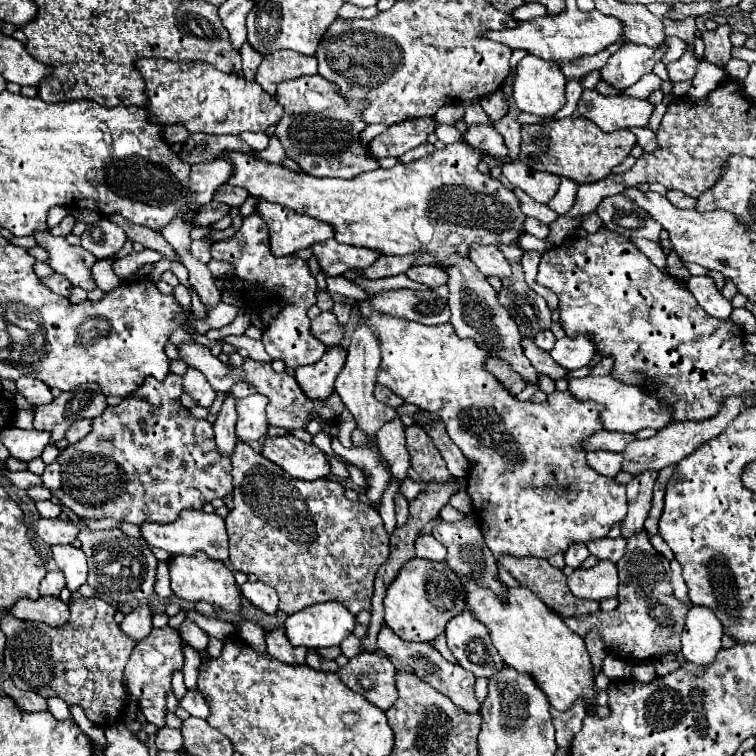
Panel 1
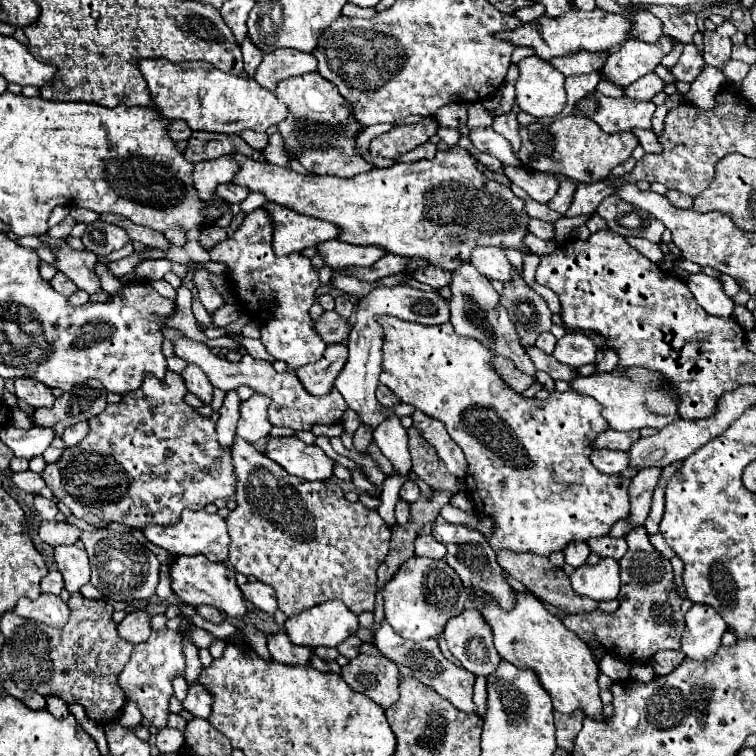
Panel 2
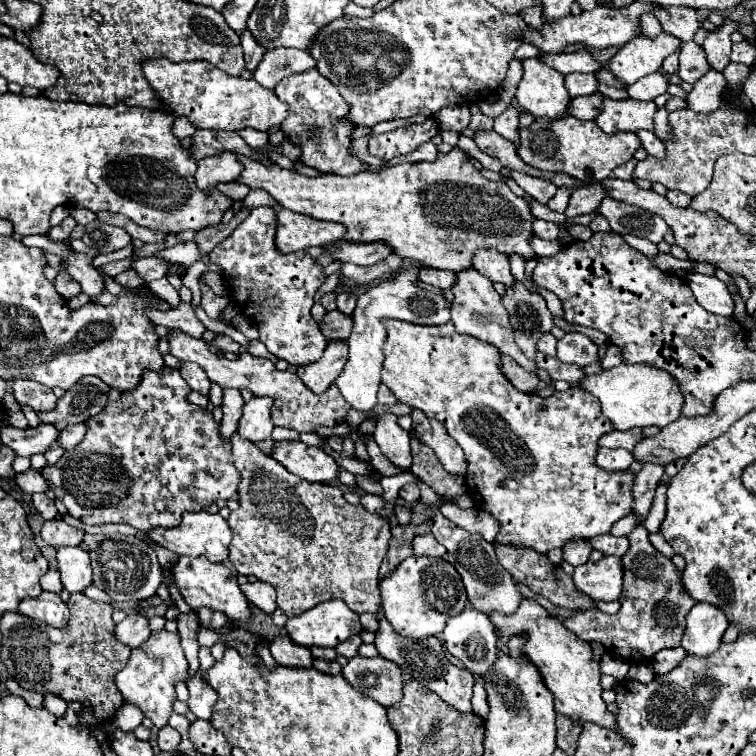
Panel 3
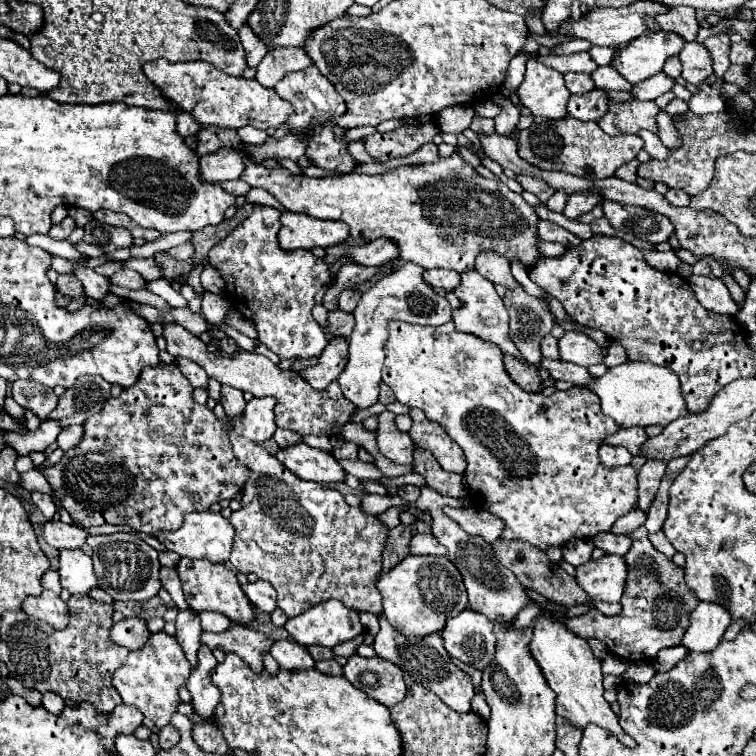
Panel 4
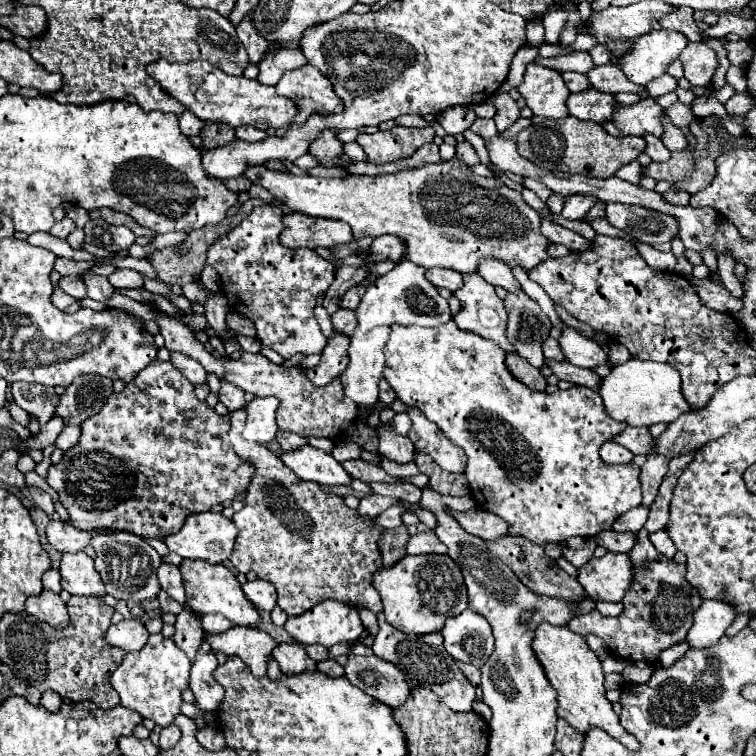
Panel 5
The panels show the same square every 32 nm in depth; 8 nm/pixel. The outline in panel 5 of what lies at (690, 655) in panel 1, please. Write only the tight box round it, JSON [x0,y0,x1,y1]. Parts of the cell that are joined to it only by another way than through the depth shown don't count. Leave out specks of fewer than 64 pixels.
[686,600,738,648]

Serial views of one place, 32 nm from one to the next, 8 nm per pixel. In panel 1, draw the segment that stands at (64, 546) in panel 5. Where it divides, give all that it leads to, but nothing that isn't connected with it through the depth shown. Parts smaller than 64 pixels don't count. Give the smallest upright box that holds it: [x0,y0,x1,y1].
[36,520,78,544]

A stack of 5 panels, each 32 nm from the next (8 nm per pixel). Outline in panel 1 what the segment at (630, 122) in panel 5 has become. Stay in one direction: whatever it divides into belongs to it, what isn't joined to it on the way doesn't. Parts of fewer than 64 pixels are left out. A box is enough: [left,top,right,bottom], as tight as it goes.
[576,90,654,132]

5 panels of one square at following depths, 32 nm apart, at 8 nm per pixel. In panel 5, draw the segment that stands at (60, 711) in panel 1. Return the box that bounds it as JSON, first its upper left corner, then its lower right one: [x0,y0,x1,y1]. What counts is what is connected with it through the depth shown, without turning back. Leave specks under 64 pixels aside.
[40,690,62,712]

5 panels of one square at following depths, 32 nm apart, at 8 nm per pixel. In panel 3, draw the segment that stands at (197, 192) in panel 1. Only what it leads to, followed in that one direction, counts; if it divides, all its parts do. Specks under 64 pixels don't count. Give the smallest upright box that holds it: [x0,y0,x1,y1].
[196,152,242,188]

